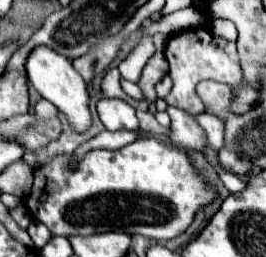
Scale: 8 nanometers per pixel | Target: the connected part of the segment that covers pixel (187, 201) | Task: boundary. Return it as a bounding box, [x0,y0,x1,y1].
[24,138,216,240]

